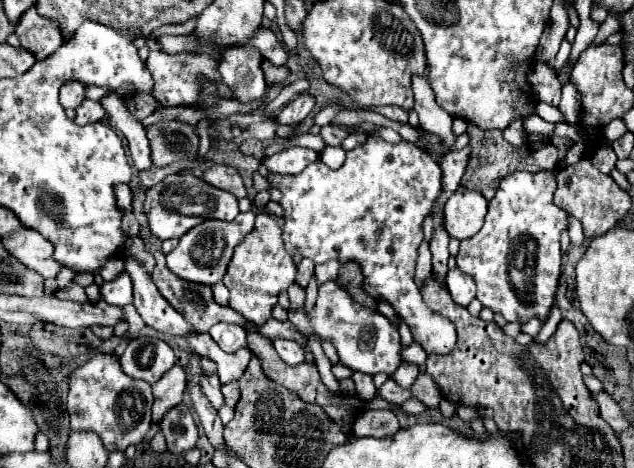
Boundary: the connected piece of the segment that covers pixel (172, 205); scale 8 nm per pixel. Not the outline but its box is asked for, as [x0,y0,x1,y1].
[144,174,238,240]

